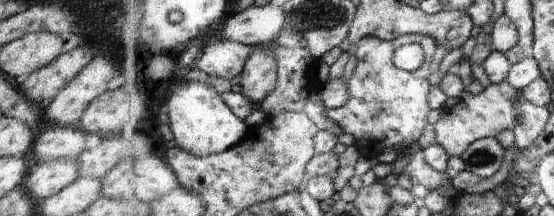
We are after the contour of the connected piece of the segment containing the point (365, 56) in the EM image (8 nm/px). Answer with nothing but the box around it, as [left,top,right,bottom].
[326,34,438,149]

